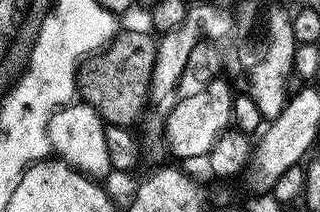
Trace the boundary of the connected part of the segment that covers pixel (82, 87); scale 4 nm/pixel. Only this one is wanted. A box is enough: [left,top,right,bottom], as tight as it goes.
[76,29,156,126]

